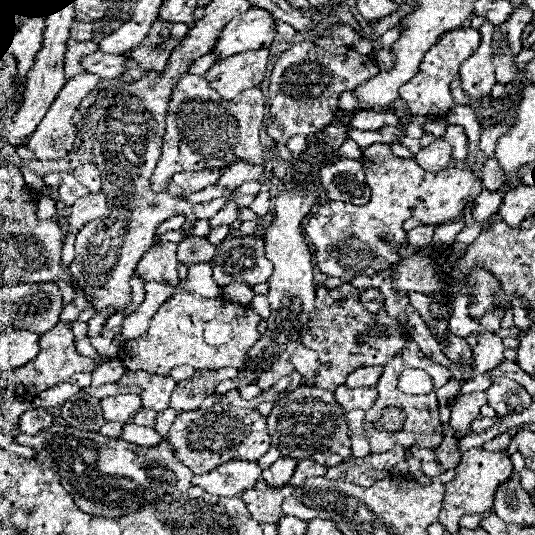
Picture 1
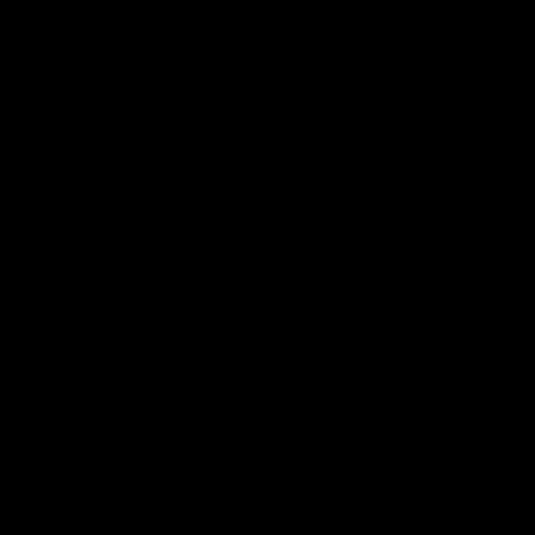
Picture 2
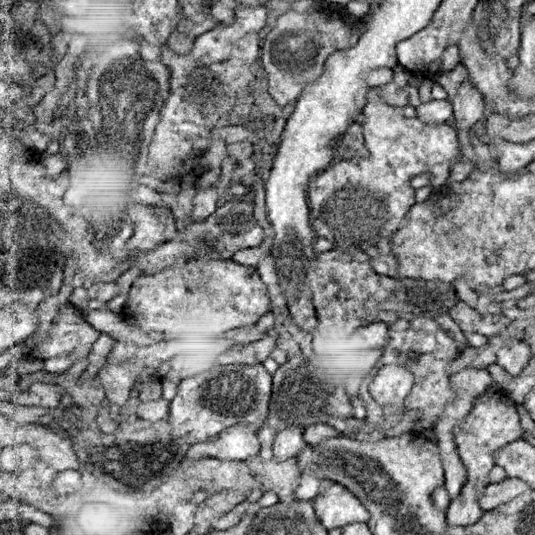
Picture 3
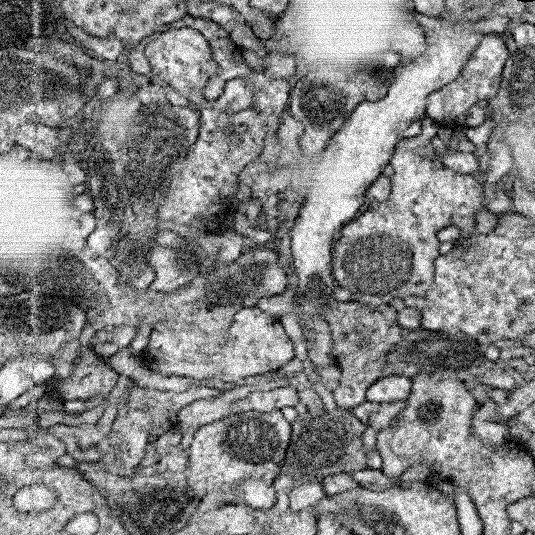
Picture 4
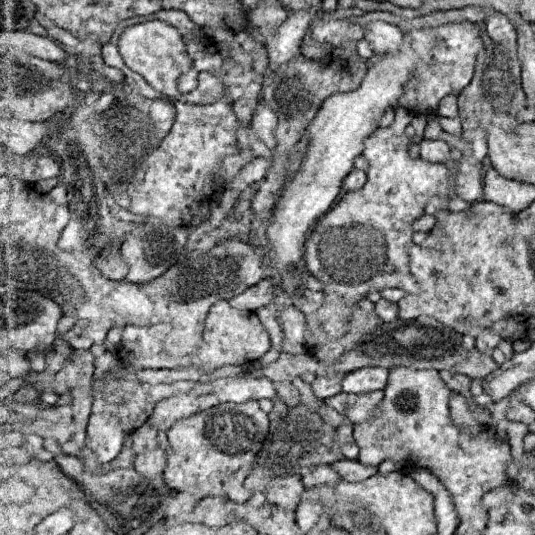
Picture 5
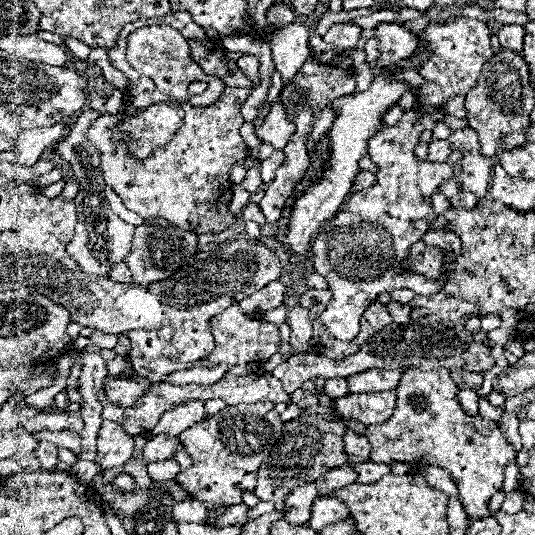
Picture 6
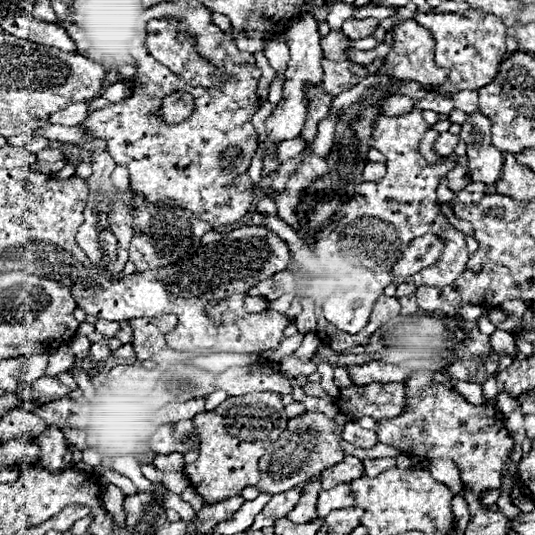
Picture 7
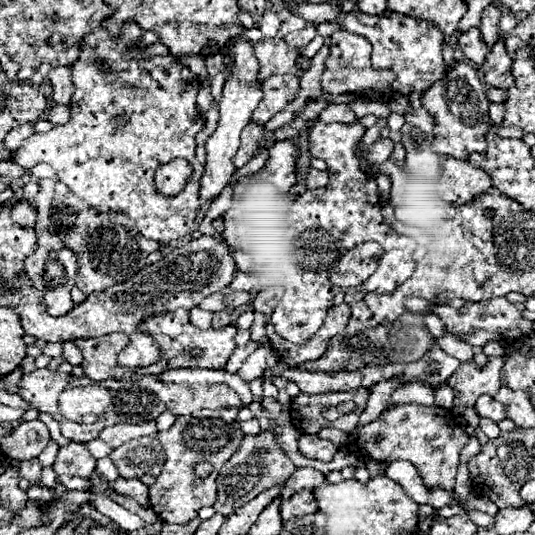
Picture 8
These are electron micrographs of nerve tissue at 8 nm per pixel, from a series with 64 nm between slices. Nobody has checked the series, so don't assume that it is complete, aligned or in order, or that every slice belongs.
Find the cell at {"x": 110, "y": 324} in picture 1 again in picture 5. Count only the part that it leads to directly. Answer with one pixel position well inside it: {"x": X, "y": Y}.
{"x": 97, "y": 333}

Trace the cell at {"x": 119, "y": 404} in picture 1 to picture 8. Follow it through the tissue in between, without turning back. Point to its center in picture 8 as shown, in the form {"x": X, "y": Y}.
{"x": 74, "y": 460}

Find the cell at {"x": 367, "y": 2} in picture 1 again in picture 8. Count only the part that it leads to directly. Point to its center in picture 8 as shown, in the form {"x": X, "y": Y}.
{"x": 348, "y": 69}

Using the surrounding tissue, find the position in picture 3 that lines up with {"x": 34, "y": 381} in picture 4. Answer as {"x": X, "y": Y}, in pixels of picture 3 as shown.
{"x": 14, "y": 341}

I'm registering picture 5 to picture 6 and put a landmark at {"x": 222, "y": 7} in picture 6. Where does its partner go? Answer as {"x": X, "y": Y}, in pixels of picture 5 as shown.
{"x": 216, "y": 5}

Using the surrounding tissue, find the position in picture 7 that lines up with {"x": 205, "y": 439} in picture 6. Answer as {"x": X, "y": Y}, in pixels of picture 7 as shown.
{"x": 210, "y": 427}

